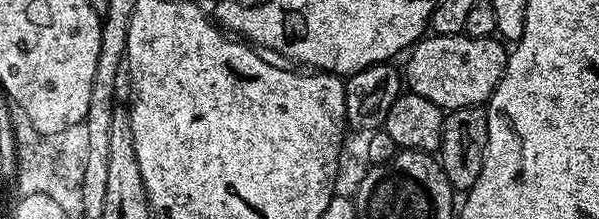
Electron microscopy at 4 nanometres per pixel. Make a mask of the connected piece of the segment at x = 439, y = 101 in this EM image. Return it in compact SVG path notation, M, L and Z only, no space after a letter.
M429 34L419 39L408 53L405 82L412 93L424 96L447 112L484 105L504 75L508 53L506 45L495 36Z

